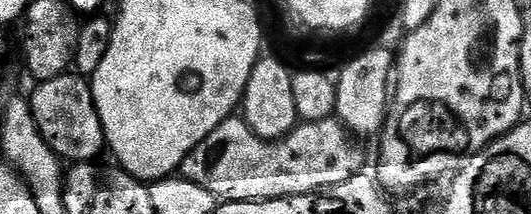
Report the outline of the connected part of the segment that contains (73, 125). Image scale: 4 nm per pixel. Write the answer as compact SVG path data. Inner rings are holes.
M68 72L38 83L34 88L35 95L30 95L29 101L45 144L49 144L49 148L53 148L53 152L68 163L94 163L98 159L95 157L105 150L105 139L90 81L86 77L78 78L75 72Z

